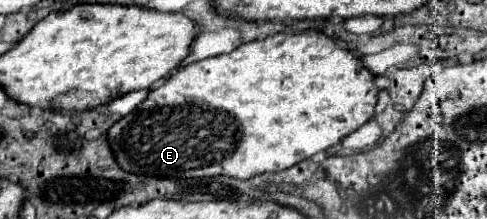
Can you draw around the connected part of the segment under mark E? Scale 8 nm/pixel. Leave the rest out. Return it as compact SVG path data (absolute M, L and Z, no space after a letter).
M310 28L310 30L304 30L304 32L292 32L292 34L280 32L280 34L274 34L270 38L258 40L258 42L242 44L240 48L232 50L230 54L220 54L220 56L214 56L214 58L206 58L206 60L188 64L186 68L180 68L180 70L172 72L172 76L162 86L150 90L148 98L134 112L130 112L122 120L118 120L110 128L108 136L110 136L110 144L114 148L116 160L118 160L118 164L126 172L144 174L144 176L146 174L148 176L164 176L164 178L232 176L232 178L246 180L250 176L264 174L264 172L278 172L278 170L282 172L282 170L288 170L294 164L300 164L302 160L308 160L308 158L312 158L318 152L330 150L342 138L346 138L348 134L352 134L354 130L358 130L360 126L364 126L374 116L374 108L378 104L378 94L382 92L382 88L378 88L374 84L374 78L376 78L376 74L372 74L368 68L364 68L360 56L356 56L348 48L338 46L332 36L326 36L318 28Z

